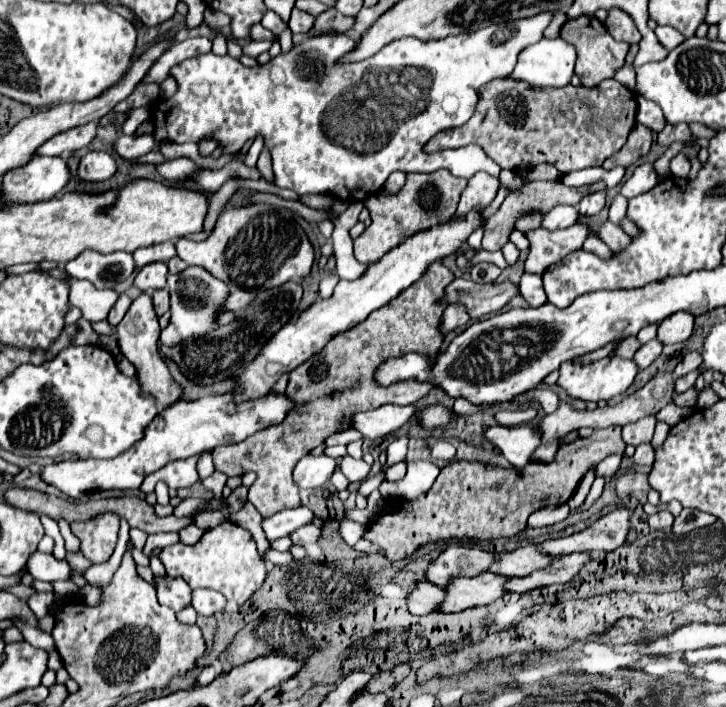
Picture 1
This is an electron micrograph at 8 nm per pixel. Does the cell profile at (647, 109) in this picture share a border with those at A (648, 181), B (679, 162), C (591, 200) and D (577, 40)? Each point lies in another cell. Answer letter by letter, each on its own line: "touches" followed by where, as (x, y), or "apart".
A: apart
B: apart
C: apart
D: apart

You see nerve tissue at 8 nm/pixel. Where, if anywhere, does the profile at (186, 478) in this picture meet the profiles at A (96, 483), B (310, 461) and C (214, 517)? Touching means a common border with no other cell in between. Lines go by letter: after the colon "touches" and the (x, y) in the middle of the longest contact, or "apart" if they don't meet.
A: touches (165, 465)
B: apart
C: apart

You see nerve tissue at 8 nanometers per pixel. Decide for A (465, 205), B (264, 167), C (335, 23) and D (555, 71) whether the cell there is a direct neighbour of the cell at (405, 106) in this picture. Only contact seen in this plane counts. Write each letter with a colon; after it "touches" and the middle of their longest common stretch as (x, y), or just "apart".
A: touches (486, 173)
B: touches (271, 164)
C: touches (322, 32)
D: touches (521, 51)

